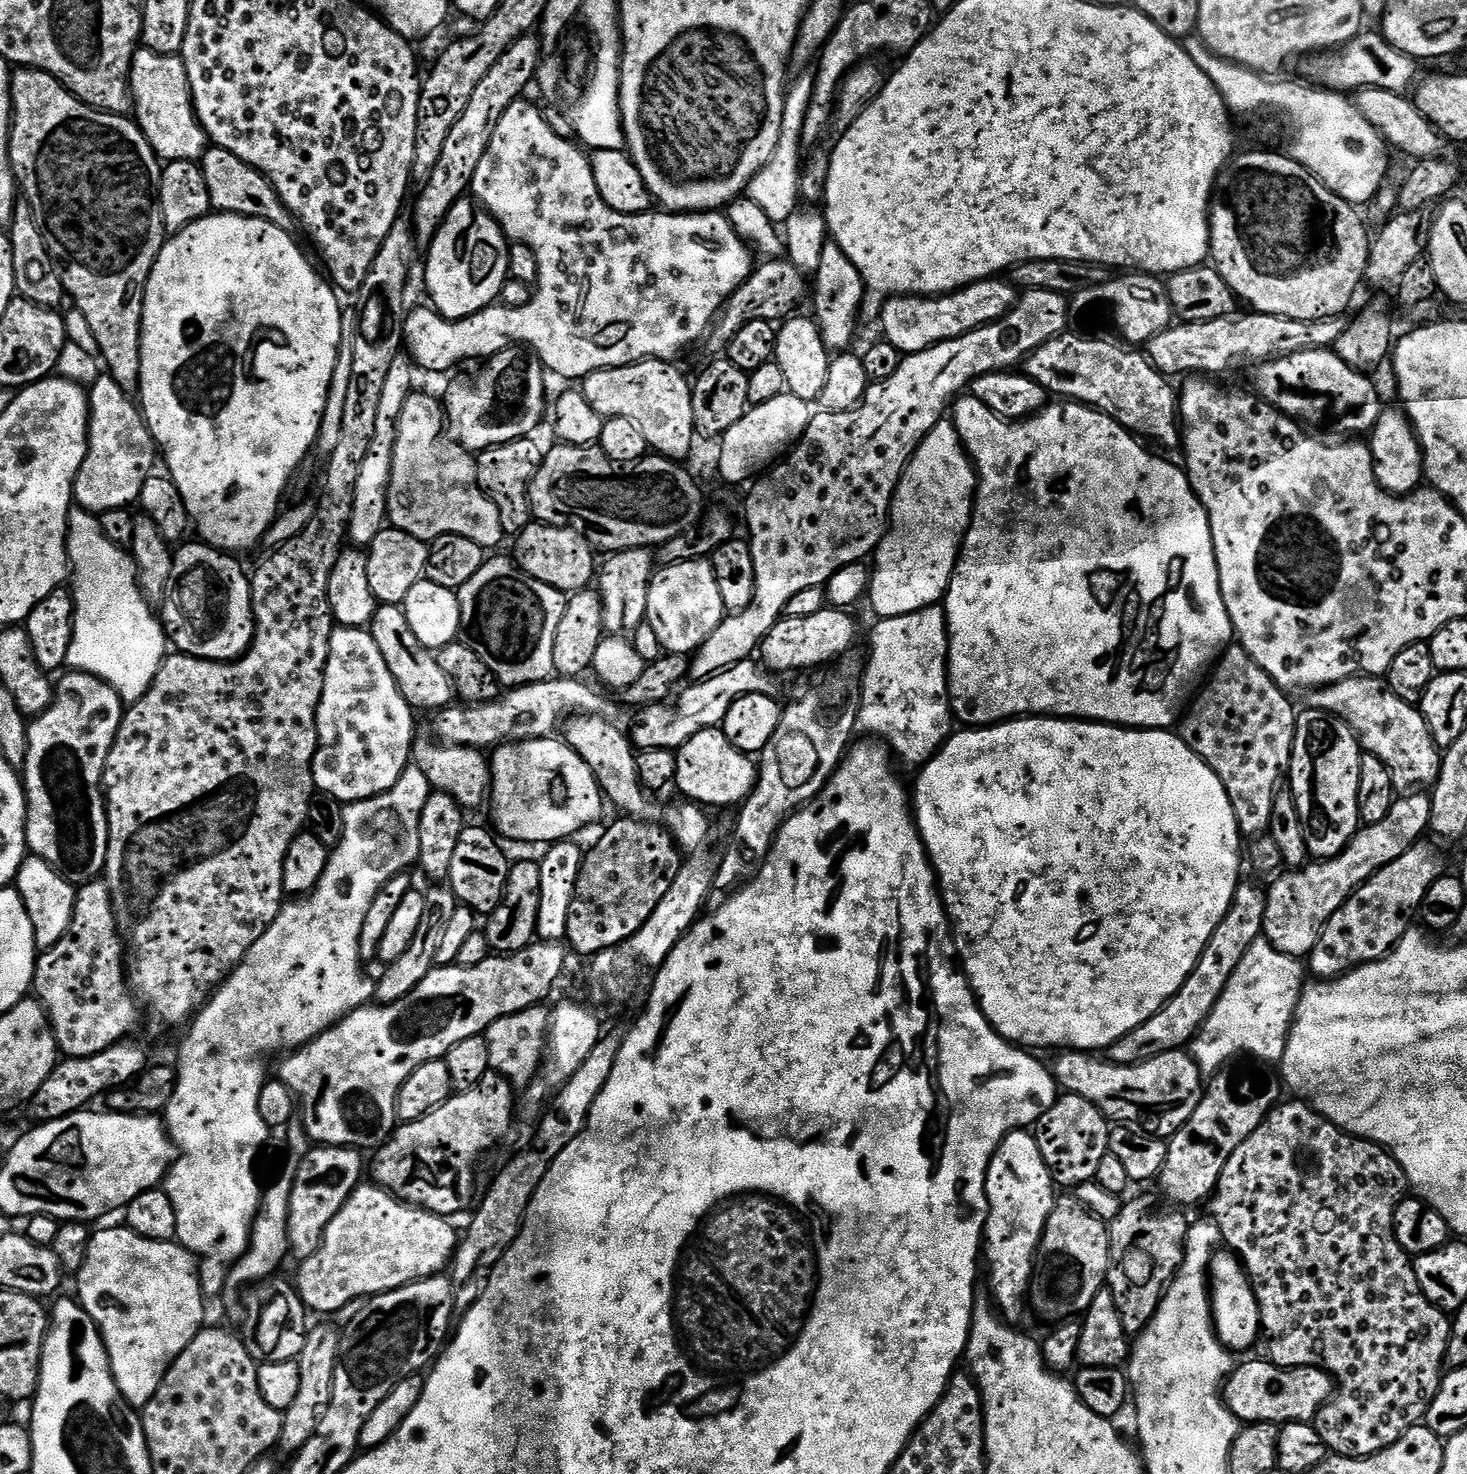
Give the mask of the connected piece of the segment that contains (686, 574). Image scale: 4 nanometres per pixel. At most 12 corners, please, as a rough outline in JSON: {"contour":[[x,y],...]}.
{"contour":[[707,559],[661,567],[646,620],[665,653],[695,653],[725,615]]}

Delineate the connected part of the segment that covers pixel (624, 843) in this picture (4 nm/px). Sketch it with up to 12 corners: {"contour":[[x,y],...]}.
{"contour":[[614,821],[587,849],[566,944],[638,934],[680,873],[663,823]]}

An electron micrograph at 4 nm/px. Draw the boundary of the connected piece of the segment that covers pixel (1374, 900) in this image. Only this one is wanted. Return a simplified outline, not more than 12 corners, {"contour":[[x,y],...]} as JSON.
{"contour":[[1415,844],[1326,922],[1307,971],[1331,982],[1388,955],[1446,872]]}

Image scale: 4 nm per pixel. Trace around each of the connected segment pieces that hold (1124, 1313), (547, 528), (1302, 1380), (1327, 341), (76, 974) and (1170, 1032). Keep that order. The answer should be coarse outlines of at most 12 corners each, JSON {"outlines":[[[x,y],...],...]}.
{"outlines":[[[1127,1201],[1108,1230],[1106,1288],[1125,1332],[1155,1318],[1190,1220]],[[527,524],[516,565],[565,594],[597,575],[592,543],[573,528]],[[1237,1363],[1224,1404],[1244,1424],[1307,1424],[1334,1395],[1321,1368]],[[1255,310],[1173,323],[1148,340],[1169,378],[1252,366],[1342,338],[1347,315]],[[104,882],[76,893],[39,953],[34,996],[65,1057],[127,1041],[142,1017]],[[1236,888],[1178,994],[1112,1045],[1141,1064],[1191,1045],[1246,950],[1266,894]]]}

